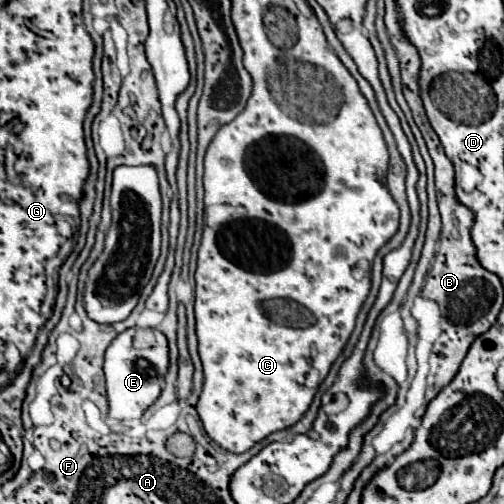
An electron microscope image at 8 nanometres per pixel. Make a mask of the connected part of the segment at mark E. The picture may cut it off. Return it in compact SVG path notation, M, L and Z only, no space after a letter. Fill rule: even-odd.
M131 327L123 333L119 333L113 343L107 347L105 353L105 379L107 379L107 395L109 395L109 417L113 419L141 419L145 409L159 397L161 383L165 383L165 375L169 369L169 349L167 349L167 337L163 333L155 333L157 343L149 349L137 349L133 345L137 327ZM113 365L113 369L107 369Z

